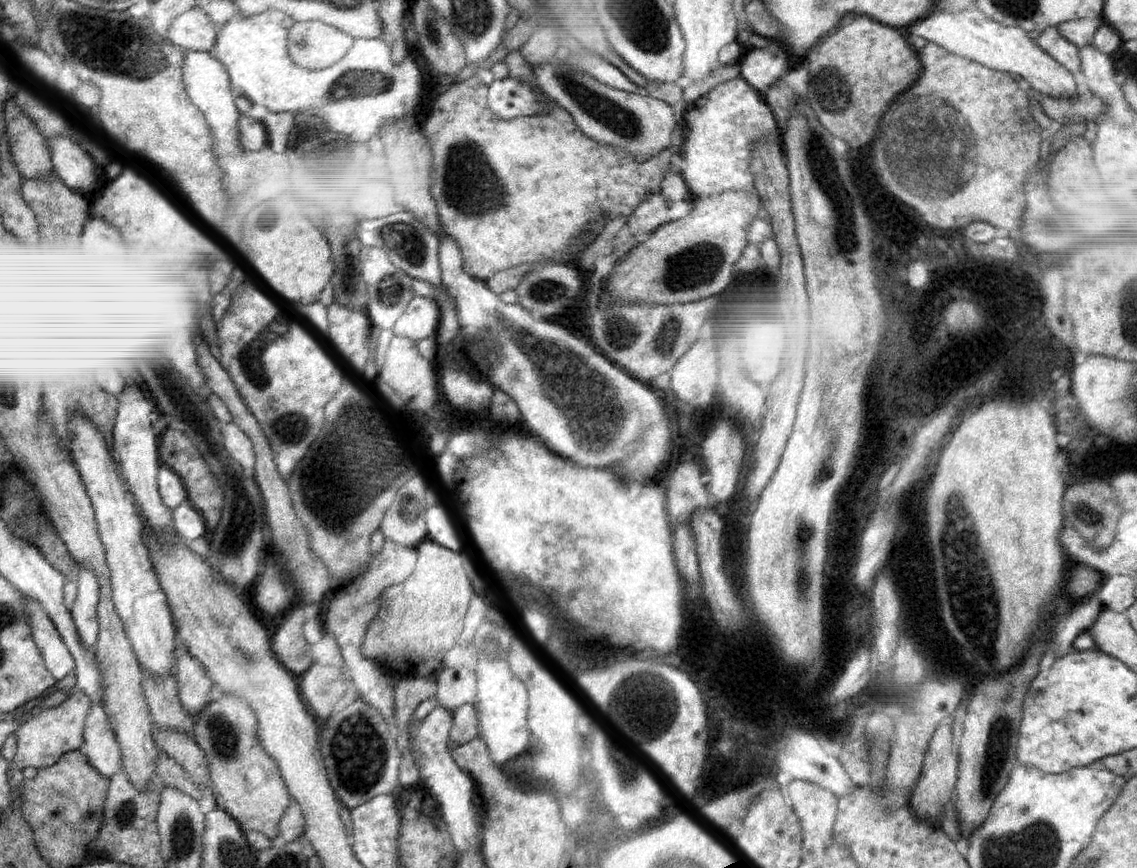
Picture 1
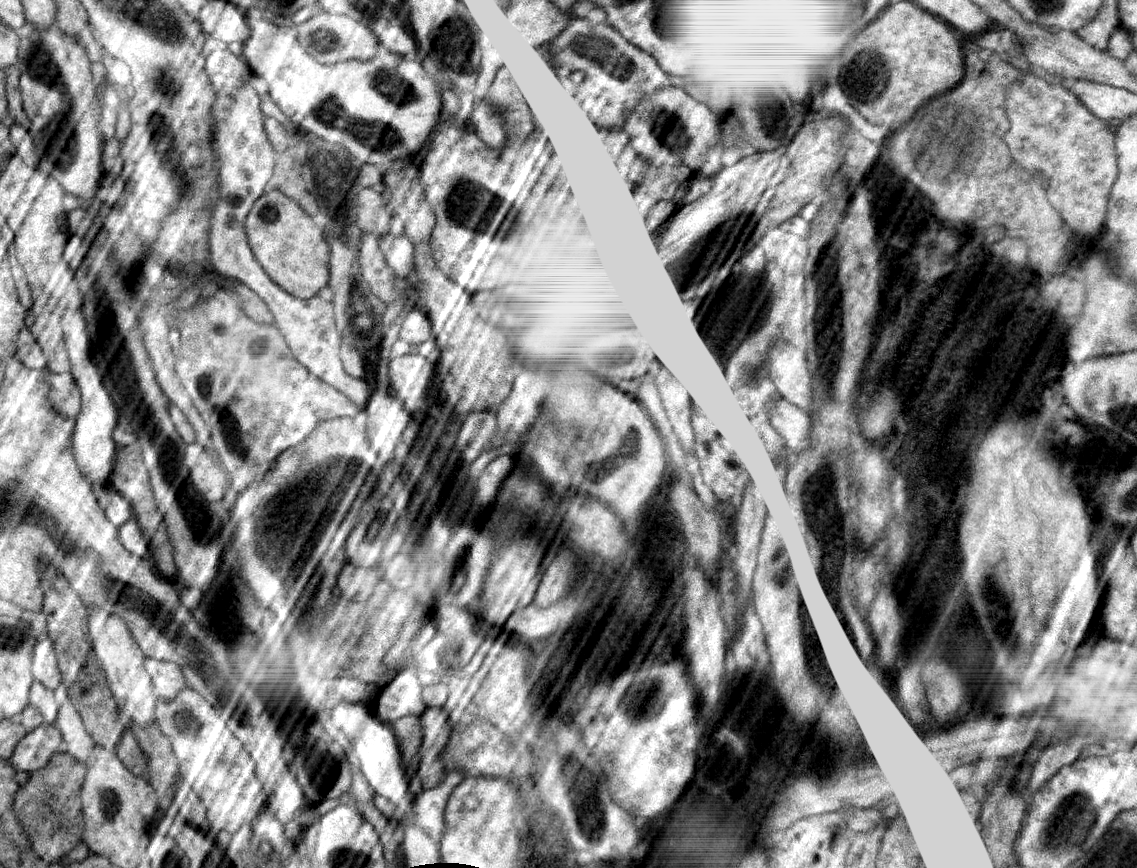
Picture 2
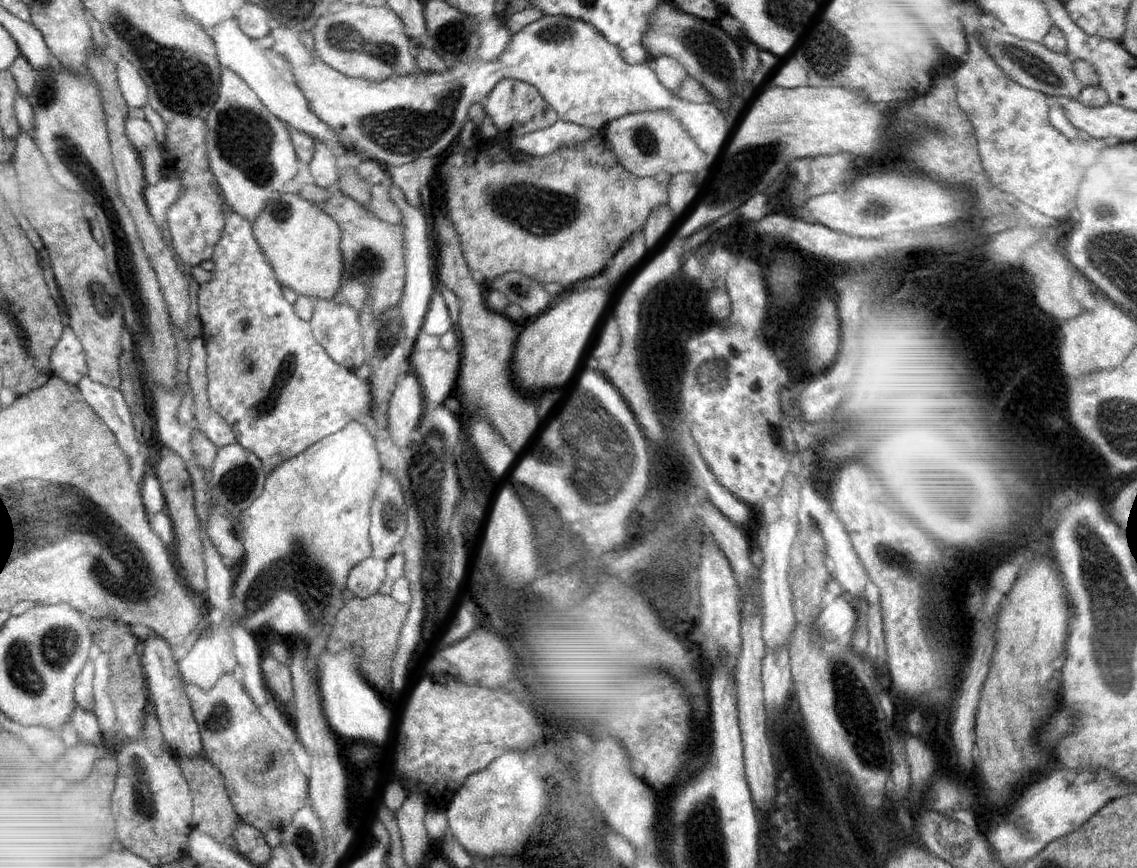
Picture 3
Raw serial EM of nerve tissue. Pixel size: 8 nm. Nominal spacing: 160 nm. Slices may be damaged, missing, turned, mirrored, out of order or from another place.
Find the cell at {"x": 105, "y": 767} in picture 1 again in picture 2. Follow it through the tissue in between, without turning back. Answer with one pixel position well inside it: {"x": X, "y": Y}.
{"x": 77, "y": 741}

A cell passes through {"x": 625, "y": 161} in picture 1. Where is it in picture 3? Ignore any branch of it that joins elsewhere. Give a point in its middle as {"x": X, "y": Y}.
{"x": 559, "y": 218}

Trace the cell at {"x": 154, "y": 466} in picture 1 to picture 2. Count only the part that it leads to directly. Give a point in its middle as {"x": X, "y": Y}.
{"x": 93, "y": 447}

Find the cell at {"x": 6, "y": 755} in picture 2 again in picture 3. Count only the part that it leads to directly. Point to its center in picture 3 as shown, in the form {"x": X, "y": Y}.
{"x": 48, "y": 745}

